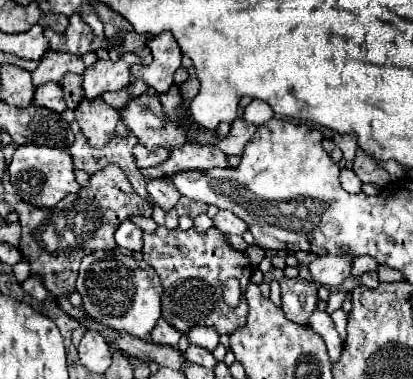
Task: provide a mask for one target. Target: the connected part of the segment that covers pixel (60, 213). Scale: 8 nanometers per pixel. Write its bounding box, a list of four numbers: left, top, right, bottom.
[16,165,144,297]

